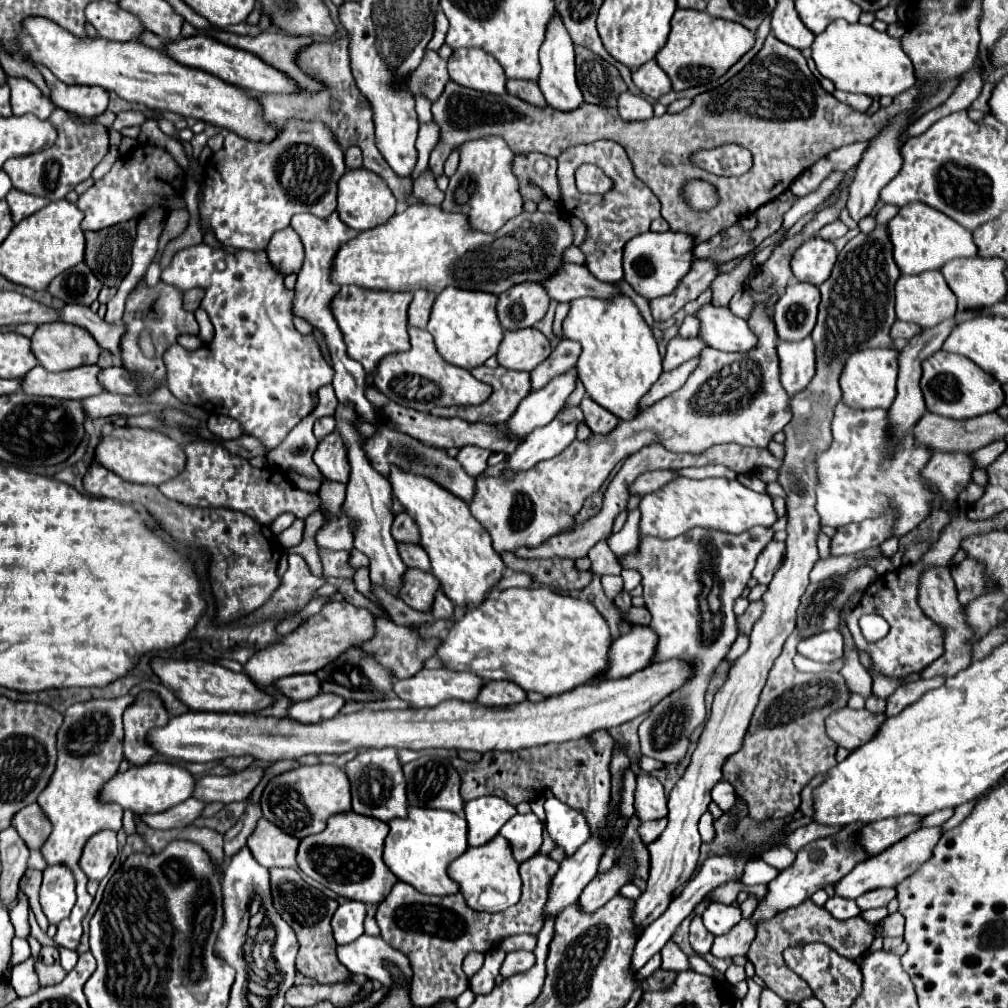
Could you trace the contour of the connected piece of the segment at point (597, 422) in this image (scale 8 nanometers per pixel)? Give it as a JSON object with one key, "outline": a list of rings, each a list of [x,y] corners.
{"outline":[[[588,395],[582,399],[580,407],[582,407],[582,411],[584,411],[586,425],[588,425],[590,431],[596,433],[596,435],[608,435],[608,433],[618,425],[618,419],[616,419],[610,411],[604,411],[604,407],[600,407],[600,405],[594,403],[592,399],[588,399]]]}

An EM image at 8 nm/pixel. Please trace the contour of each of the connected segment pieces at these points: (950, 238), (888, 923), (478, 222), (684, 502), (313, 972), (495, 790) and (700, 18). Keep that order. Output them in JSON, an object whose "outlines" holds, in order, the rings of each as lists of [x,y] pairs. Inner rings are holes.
{"outlines":[[[[906,203],[904,207],[900,207],[898,215],[888,221],[886,229],[894,247],[894,261],[904,275],[918,275],[930,269],[940,269],[948,259],[972,257],[978,253],[968,229],[922,203]]],[[[806,899],[796,907],[776,913],[772,919],[760,921],[756,925],[756,939],[752,941],[752,947],[746,955],[746,959],[754,965],[756,975],[778,997],[782,997],[786,1003],[800,1005],[800,1001],[812,997],[812,989],[808,987],[808,983],[802,977],[798,977],[794,971],[790,971],[786,967],[786,963],[782,959],[784,949],[794,947],[794,945],[806,945],[806,943],[824,943],[830,949],[834,949],[838,955],[842,955],[850,961],[858,961],[864,955],[864,951],[872,945],[872,937],[876,937],[876,935],[902,937],[904,935],[904,917],[896,911],[896,913],[890,913],[888,917],[884,917],[880,923],[868,923],[862,917],[838,921],[838,919],[832,919],[832,915],[828,915],[828,911],[824,907],[818,907],[812,899]],[[878,925],[882,927],[880,931],[878,931]]],[[[482,137],[474,141],[464,141],[460,145],[460,165],[450,177],[446,189],[444,211],[466,213],[472,227],[480,231],[498,231],[508,219],[522,213],[522,195],[518,179],[512,173],[512,161],[516,153],[500,137]]],[[[686,477],[676,479],[676,483],[670,483],[668,487],[664,487],[664,491],[644,495],[640,501],[640,511],[640,535],[654,535],[660,539],[672,539],[696,525],[726,533],[742,533],[754,525],[770,527],[778,519],[768,493],[756,493],[742,483],[724,477],[700,481]]],[[[272,867],[270,869],[270,891],[274,899],[274,907],[280,917],[294,929],[300,941],[300,953],[296,959],[296,969],[304,975],[314,979],[316,983],[340,983],[340,981],[356,981],[364,983],[364,975],[350,975],[348,969],[336,957],[336,941],[332,939],[330,919],[338,907],[338,901],[332,899],[326,887],[306,879],[298,869],[286,867]]],[[[596,731],[578,741],[548,743],[540,747],[520,749],[520,751],[488,751],[478,763],[466,763],[462,759],[452,759],[452,765],[462,777],[462,799],[470,801],[484,795],[496,795],[512,803],[514,807],[522,801],[536,799],[542,791],[550,789],[556,799],[580,811],[592,833],[598,833],[606,845],[610,845],[610,835],[606,831],[606,815],[610,801],[610,759],[612,759],[614,739],[608,731]]],[[[676,9],[672,17],[672,31],[666,45],[656,53],[658,65],[666,71],[672,81],[674,91],[684,91],[688,87],[706,85],[720,79],[734,63],[742,59],[754,47],[756,35],[736,21],[726,21],[708,15],[706,11]]]]}

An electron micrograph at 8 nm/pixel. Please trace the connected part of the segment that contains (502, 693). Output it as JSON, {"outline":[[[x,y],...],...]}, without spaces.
{"outline":[[[486,681],[476,701],[480,705],[506,707],[506,705],[516,705],[526,701],[526,691],[512,681]]]}

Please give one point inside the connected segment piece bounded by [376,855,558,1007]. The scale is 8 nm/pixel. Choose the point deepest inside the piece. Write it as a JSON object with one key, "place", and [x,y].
{"place":[435,932]}

